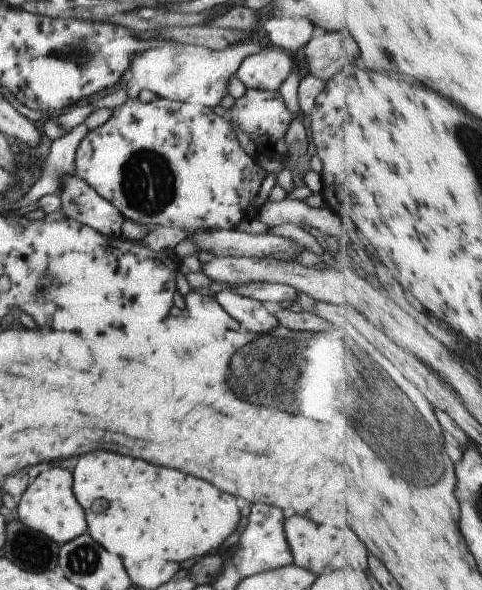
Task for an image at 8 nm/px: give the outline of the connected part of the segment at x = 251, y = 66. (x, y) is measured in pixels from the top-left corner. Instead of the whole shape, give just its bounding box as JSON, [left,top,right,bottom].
[239,46,292,91]

